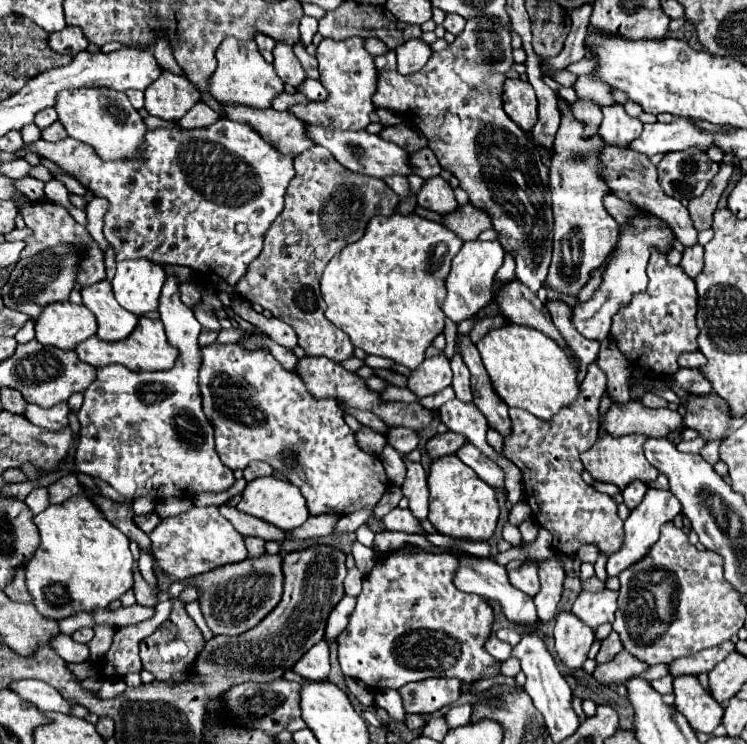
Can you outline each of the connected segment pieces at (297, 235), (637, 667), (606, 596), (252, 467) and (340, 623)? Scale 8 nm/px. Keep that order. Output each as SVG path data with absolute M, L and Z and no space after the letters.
M314 147L298 155L294 169L296 175L286 189L284 211L266 231L264 249L236 283L236 293L288 323L296 331L298 345L306 355L326 355L342 363L352 357L354 347L324 315L326 303L320 293L320 277L336 253L360 239L366 223L374 215L392 215L400 197L396 197L384 181L340 169L332 153L324 147Z
M620 651L612 661L600 663L592 675L598 683L610 685L610 683L624 683L626 679L640 675L640 673L646 673L648 669L650 667L636 661L636 657L632 657L632 653Z
M602 589L598 593L580 593L578 599L574 601L572 613L580 621L596 629L602 623L614 621L614 613L618 609L616 599L618 599L618 591L612 589Z
M252 461L246 469L244 469L244 479L246 481L252 481L256 477L262 477L262 475L272 475L274 469L268 465L268 463L260 463L260 461Z
M342 597L342 601L332 609L328 623L326 623L326 639L330 643L334 643L336 637L346 629L350 613L354 611L354 605L356 605L354 597Z

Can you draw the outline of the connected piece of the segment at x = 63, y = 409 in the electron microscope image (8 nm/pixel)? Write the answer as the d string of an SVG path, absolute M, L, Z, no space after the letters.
M62 401L60 405L54 405L52 409L40 409L40 405L28 403L24 417L28 417L28 421L44 429L62 429L68 425L68 413L70 413L70 407L66 401Z

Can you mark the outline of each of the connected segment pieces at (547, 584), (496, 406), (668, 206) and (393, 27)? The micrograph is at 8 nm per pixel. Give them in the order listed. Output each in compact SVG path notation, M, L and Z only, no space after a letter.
M558 557L552 559L538 559L540 563L540 591L534 597L540 621L548 623L556 617L556 607L562 595L562 581L564 581L564 567Z
M464 337L460 343L460 351L464 357L464 363L468 365L472 373L472 391L474 391L474 403L488 419L488 425L496 429L500 435L510 433L510 419L508 419L508 405L496 397L496 391L492 389L492 383L488 381L488 373L480 361L480 353L476 345Z
M606 147L602 151L602 161L604 161L604 179L608 181L608 187L612 189L612 193L660 219L664 219L670 229L674 231L674 235L682 241L682 245L694 245L696 243L696 235L698 231L692 227L688 209L674 197L668 197L656 179L656 167L650 163L650 159L642 153L634 153L632 149L616 149L616 147Z
M344 1L336 11L326 11L326 15L320 19L318 31L320 31L322 37L330 37L330 39L346 39L346 37L354 37L354 35L376 37L382 43L386 43L388 49L396 49L404 41L422 35L422 29L418 25L398 21L396 17L392 17L392 13L388 13L388 9L384 11L384 7L356 5L356 3L350 3L350 1Z

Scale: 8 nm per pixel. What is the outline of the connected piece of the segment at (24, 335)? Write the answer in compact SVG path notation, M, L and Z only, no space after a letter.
M28 319L28 321L20 327L20 331L16 333L16 341L18 341L18 343L26 343L26 341L30 341L30 339L34 339L34 321L32 321L32 319Z

